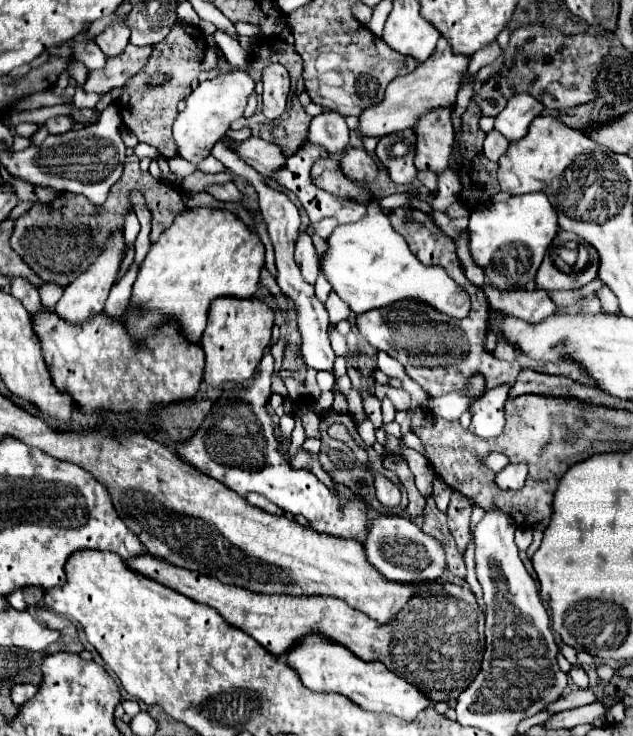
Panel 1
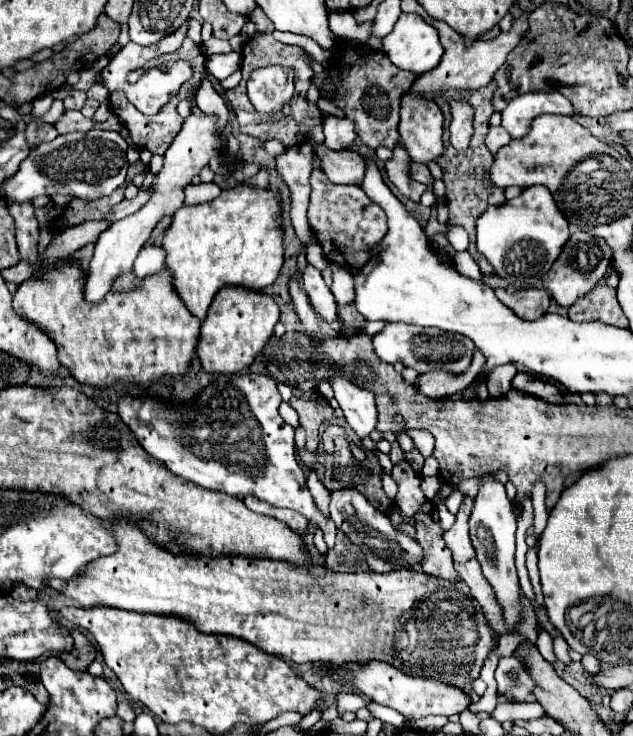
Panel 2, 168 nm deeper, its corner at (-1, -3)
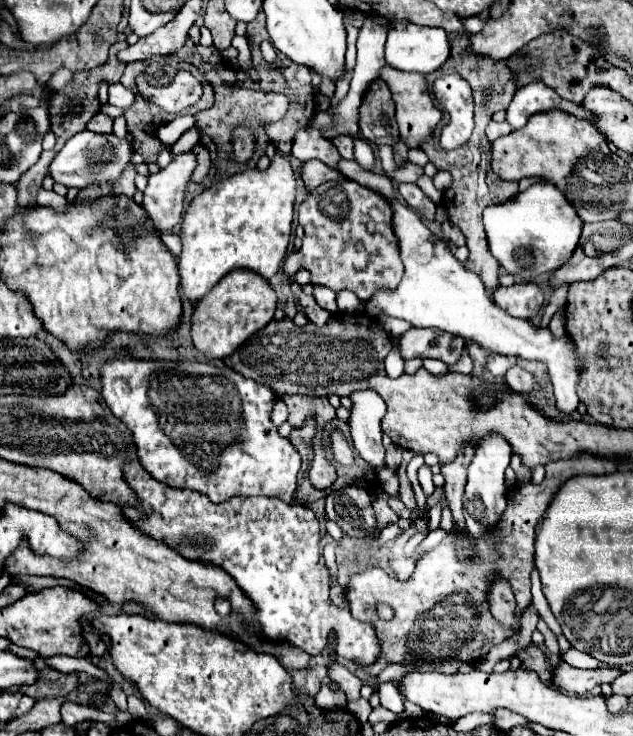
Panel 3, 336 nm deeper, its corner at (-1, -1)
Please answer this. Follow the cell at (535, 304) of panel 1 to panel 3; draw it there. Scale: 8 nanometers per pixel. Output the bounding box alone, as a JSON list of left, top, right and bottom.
[493,282,545,318]

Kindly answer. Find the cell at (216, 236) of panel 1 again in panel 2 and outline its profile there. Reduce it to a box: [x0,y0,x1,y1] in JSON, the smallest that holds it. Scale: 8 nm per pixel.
[163,184,283,320]

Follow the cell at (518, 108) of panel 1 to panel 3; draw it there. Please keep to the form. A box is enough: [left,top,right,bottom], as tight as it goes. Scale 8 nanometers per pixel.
[507,82,599,130]

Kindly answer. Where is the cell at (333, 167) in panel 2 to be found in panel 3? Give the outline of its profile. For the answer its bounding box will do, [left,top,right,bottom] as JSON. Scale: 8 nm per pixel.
[291,126,341,170]

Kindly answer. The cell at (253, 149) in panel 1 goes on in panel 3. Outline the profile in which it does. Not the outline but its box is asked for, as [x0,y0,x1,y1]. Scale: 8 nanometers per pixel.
[301,160,345,192]

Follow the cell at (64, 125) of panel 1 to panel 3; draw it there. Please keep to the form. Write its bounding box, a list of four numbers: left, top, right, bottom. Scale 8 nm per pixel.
[87,112,113,132]

